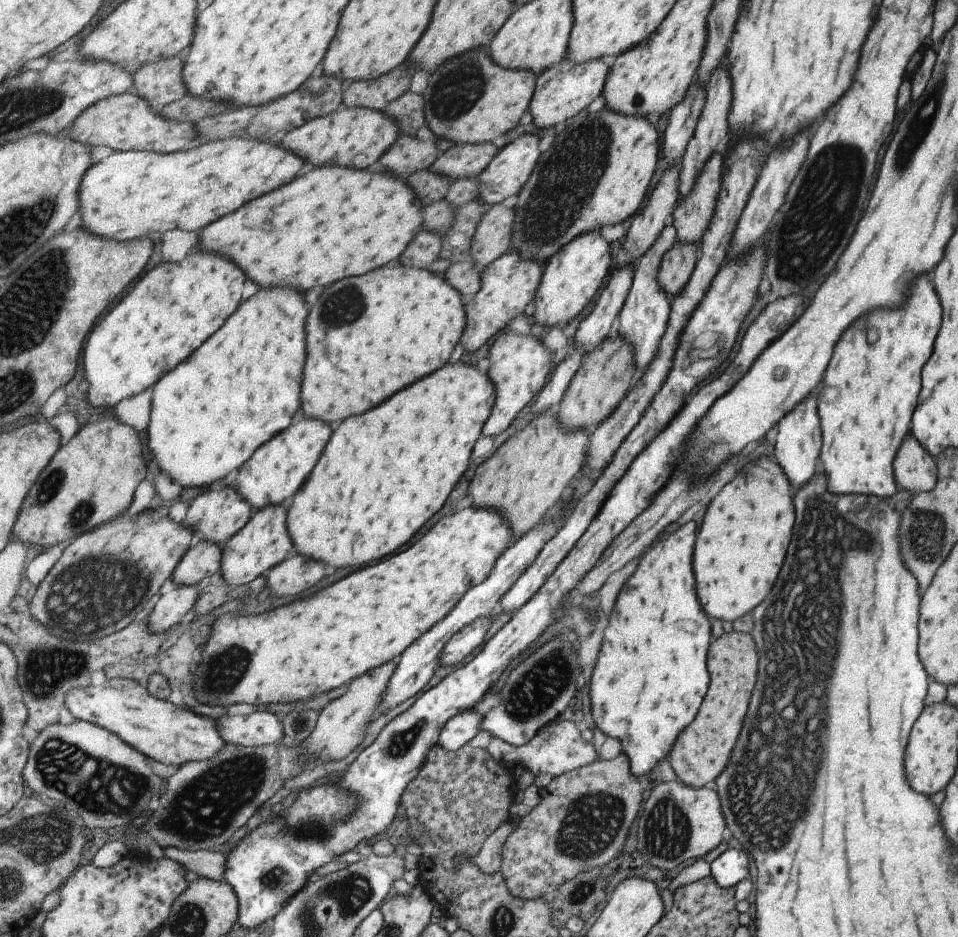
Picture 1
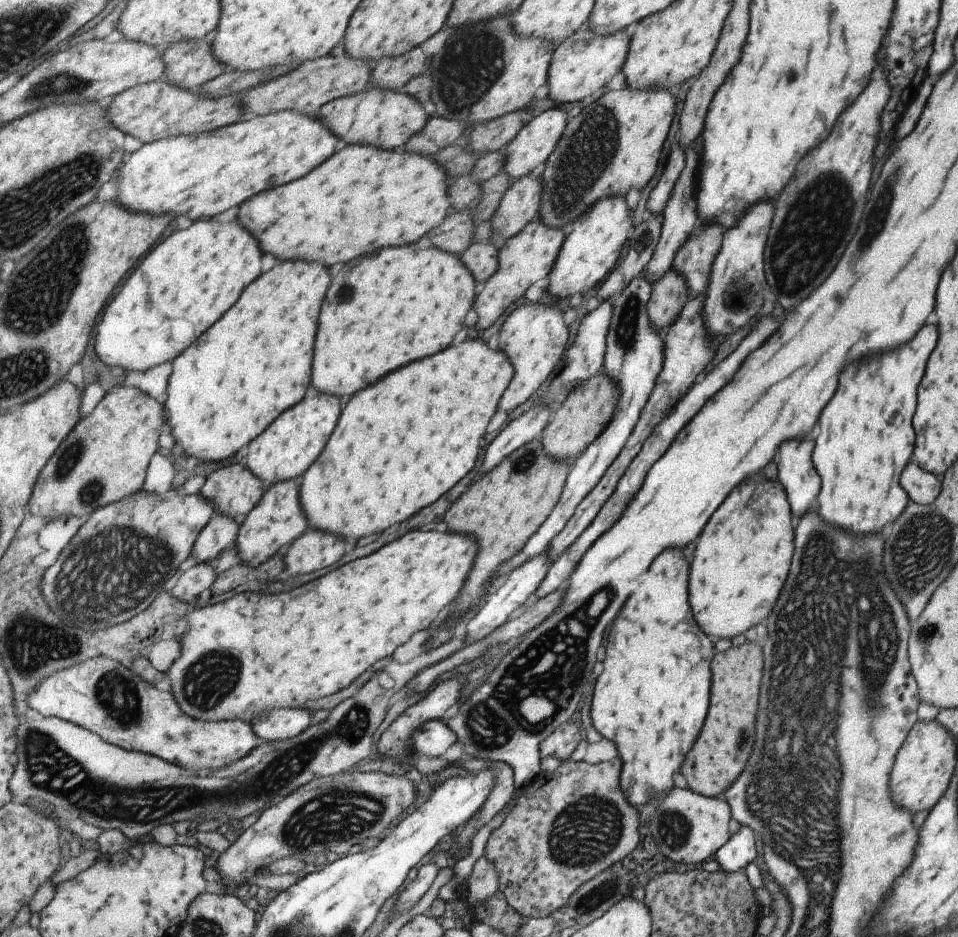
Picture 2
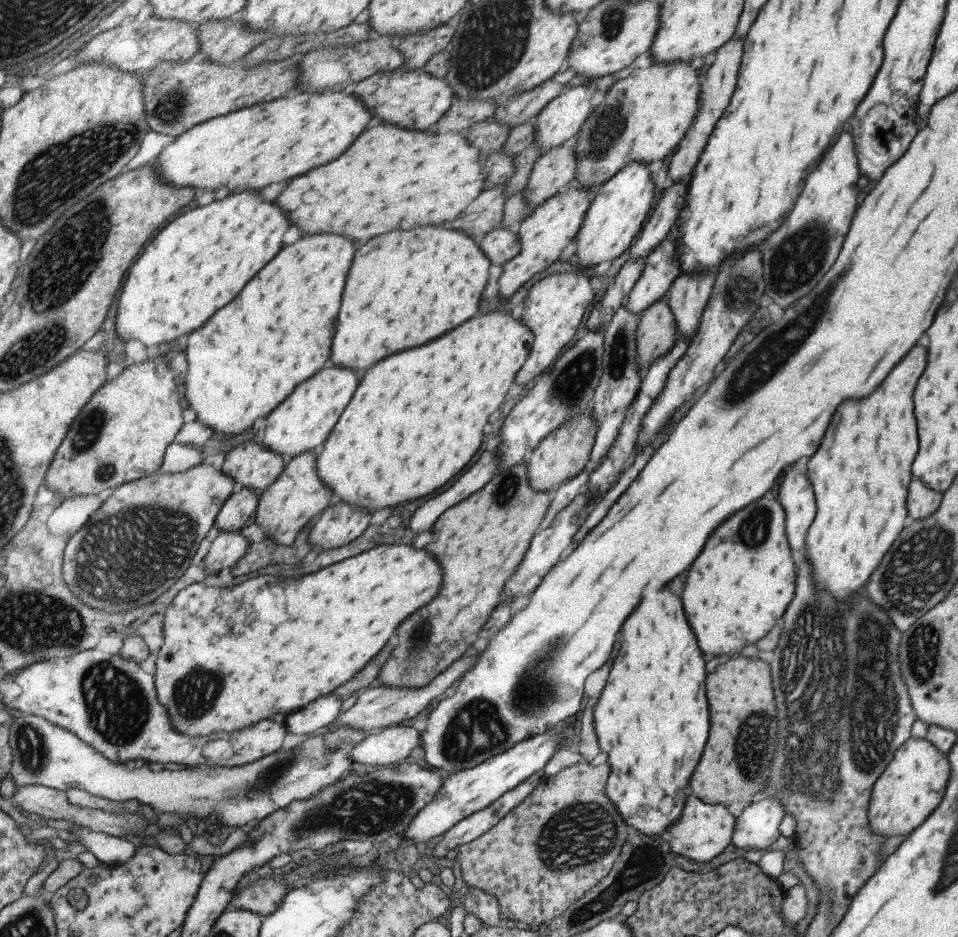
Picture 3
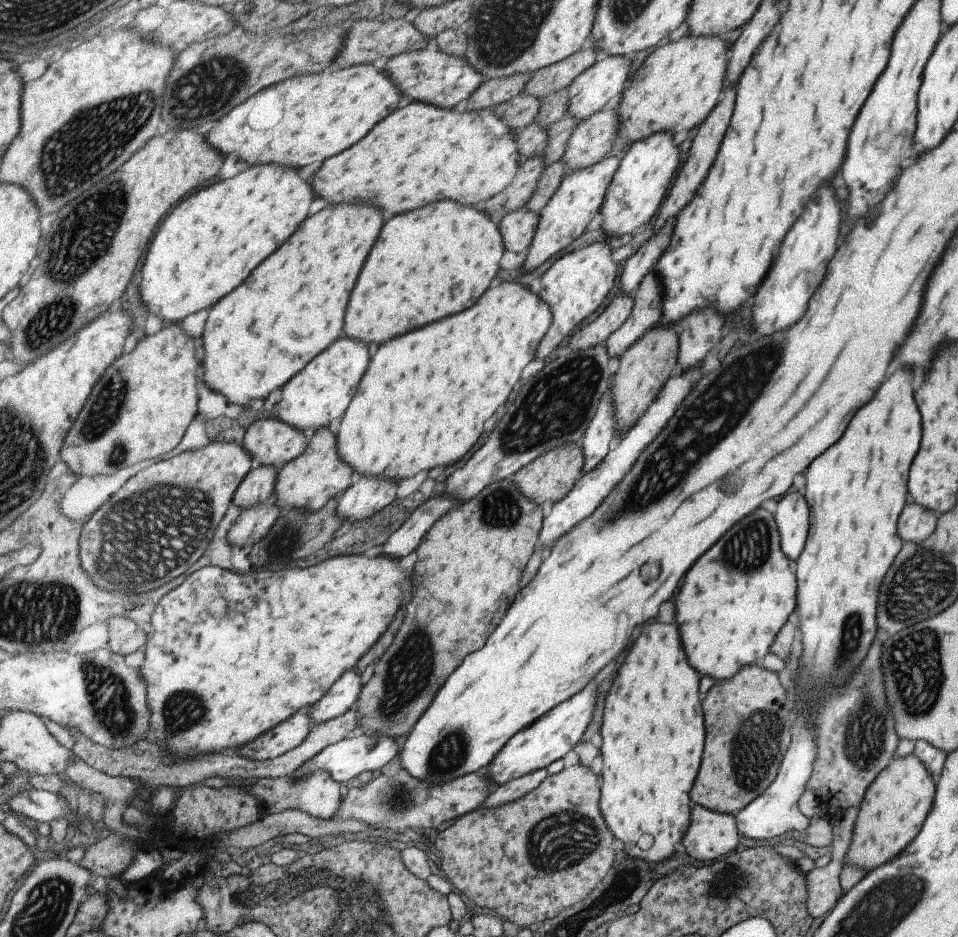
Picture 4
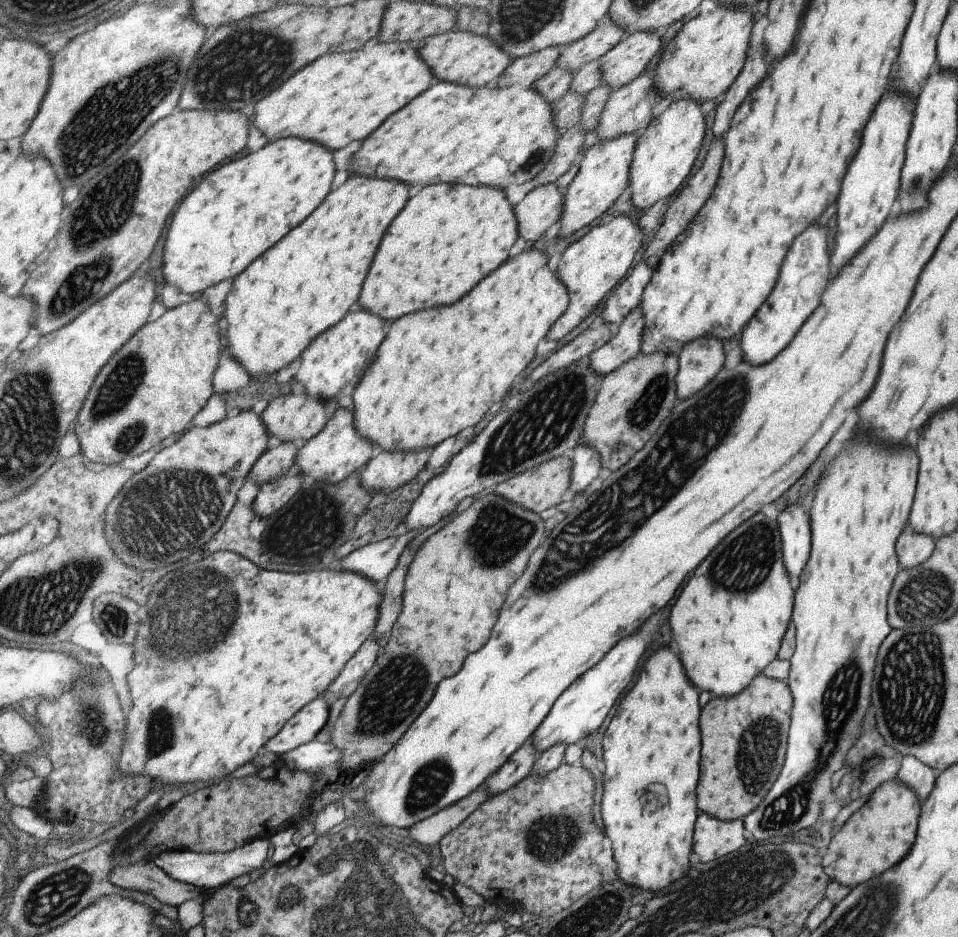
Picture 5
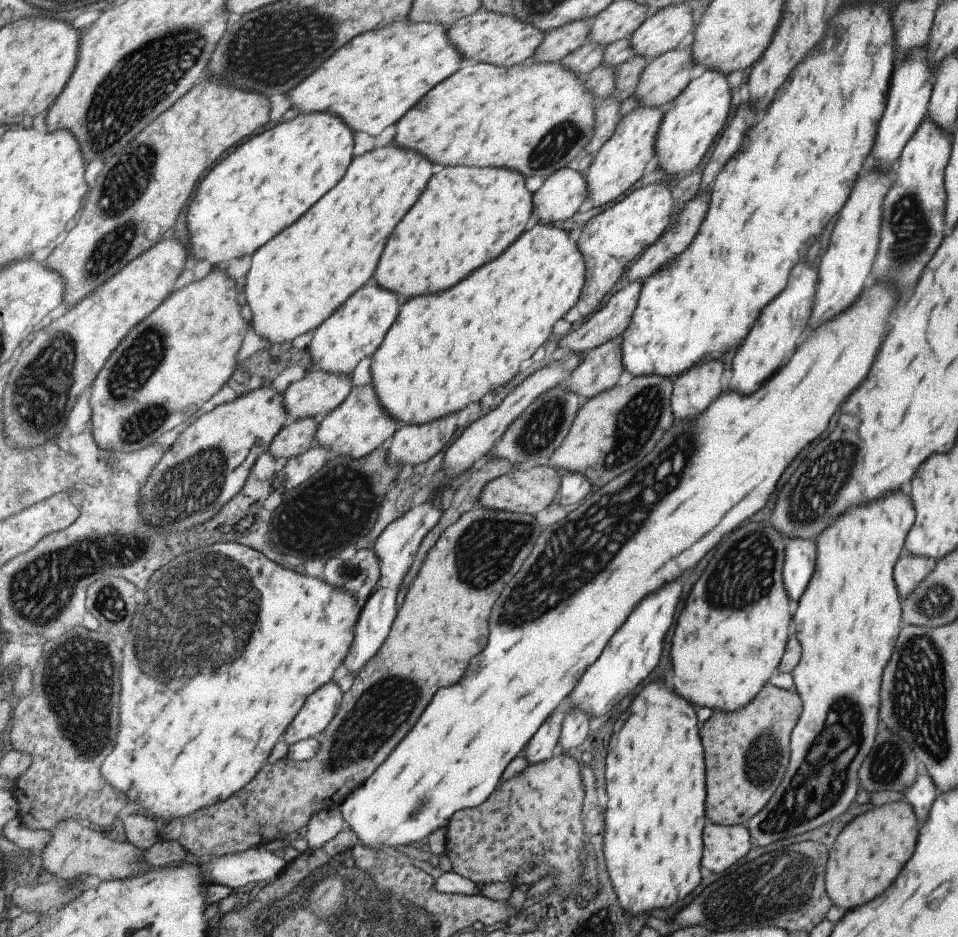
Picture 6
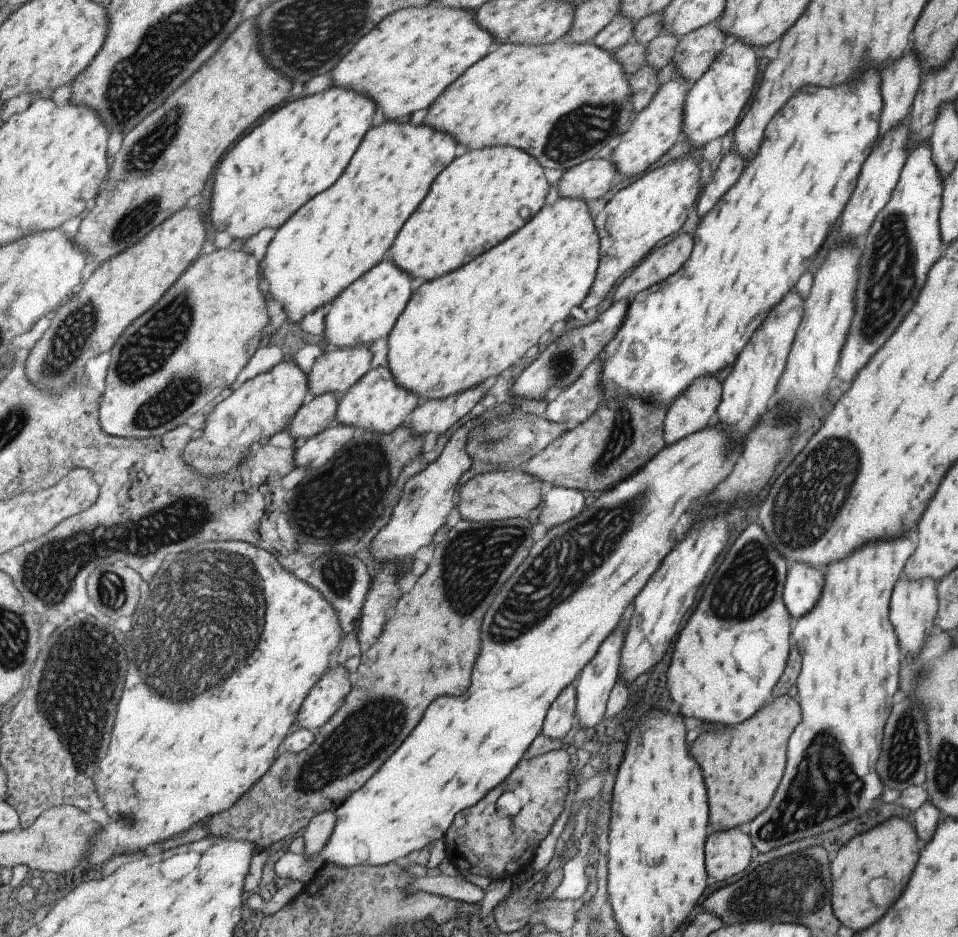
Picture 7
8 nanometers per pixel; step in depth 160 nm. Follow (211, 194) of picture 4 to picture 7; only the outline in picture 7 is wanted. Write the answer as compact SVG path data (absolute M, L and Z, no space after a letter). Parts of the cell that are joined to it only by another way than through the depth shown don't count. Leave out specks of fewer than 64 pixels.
M327 87L324 91L283 106L259 124L219 166L215 178L214 200L211 201L211 222L214 231L225 231L233 237L233 245L242 244L263 229L281 228L302 206L323 190L331 188L343 176L351 158L359 150L366 134L371 130L378 103L360 91L344 87Z

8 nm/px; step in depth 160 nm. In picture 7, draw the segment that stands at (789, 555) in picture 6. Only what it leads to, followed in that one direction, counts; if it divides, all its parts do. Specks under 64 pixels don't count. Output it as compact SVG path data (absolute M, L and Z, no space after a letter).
M800 562L789 563L787 568L783 604L793 618L799 618L803 612L809 612L815 598L819 598L823 574L821 570L815 570L815 565Z

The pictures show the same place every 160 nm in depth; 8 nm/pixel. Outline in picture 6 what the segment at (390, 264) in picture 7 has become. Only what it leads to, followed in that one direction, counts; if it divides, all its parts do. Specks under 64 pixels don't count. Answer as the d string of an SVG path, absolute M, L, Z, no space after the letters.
M374 278L371 279L353 294L349 301L342 304L331 318L314 330L307 347L312 362L328 373L352 375L361 360L373 358L378 352L390 328L398 320L401 310L398 295L394 291L380 287Z

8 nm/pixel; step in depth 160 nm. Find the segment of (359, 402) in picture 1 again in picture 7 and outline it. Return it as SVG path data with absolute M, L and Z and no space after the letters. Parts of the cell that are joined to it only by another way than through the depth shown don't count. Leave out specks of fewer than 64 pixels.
M485 147L471 149L457 157L431 187L427 198L419 206L414 216L403 226L389 250L399 267L409 271L415 278L432 281L469 264L473 258L495 248L513 232L523 228L547 202L551 190L543 165L527 151L517 147Z

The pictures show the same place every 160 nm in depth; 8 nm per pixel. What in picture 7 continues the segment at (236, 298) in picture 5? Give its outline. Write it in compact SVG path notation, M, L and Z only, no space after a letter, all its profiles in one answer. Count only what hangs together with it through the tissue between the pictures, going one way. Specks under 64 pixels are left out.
M396 121L371 128L362 144L355 162L351 162L347 168L347 174L343 173L343 178L339 178L331 190L325 190L302 206L287 221L287 226L276 230L268 246L261 272L268 286L269 297L285 308L292 323L301 322L307 314L332 303L349 285L383 262L403 226L427 198L439 174L468 151L458 143L458 139L436 131L434 127L398 124Z

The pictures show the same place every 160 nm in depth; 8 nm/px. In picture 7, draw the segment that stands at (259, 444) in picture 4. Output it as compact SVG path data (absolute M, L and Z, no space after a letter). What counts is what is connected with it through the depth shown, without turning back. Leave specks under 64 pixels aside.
M368 346L354 349L325 349L308 373L310 378L310 393L314 395L314 398L333 393L341 400L371 371L371 362L373 362L373 354L371 354Z

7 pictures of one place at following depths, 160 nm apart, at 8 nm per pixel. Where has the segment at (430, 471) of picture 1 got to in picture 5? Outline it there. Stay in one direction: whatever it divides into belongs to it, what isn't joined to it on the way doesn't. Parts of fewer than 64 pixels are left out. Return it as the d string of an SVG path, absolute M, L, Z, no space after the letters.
M526 248L513 260L506 262L494 273L491 273L479 286L475 286L475 290L471 294L467 294L467 298L463 298L459 304L445 306L445 308L433 308L433 310L425 310L425 312L417 312L417 314L409 314L407 318L401 318L403 322L399 320L389 324L386 340L379 347L375 360L365 371L353 394L352 410L355 414L355 420L357 420L358 431L368 441L374 443L375 448L380 452L416 453L421 449L434 448L437 444L441 444L445 438L457 436L465 428L475 428L487 416L489 410L495 409L495 404L504 402L509 390L512 390L513 382L519 376L526 375L530 371L529 364L534 361L533 358L535 358L537 346L541 344L543 338L549 336L550 330L554 328L554 325L566 313L568 304L569 291L566 284L562 282L562 278L557 270L551 272L551 268L547 264L547 256L539 250L528 250Z

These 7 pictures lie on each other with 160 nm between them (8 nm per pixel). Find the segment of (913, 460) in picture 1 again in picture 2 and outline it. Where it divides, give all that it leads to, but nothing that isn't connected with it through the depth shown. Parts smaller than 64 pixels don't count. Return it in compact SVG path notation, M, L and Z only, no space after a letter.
M911 462L899 476L899 486L907 492L909 500L917 504L929 504L939 494L939 480Z

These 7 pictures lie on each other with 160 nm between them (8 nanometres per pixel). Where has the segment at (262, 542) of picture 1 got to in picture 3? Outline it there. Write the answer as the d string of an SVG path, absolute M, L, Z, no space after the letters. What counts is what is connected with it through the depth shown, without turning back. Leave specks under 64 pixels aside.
M309 451L287 463L282 476L264 491L258 504L256 520L267 537L278 544L291 546L297 534L309 522L317 520L334 501L334 492L319 476L317 458L313 458L312 451Z

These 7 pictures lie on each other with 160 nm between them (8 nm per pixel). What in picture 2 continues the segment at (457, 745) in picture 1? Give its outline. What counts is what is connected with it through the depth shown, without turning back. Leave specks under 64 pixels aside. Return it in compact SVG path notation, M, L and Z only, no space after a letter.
M437 719L422 726L414 734L413 754L417 756L442 757L453 744L457 744L458 736L450 729L448 722Z

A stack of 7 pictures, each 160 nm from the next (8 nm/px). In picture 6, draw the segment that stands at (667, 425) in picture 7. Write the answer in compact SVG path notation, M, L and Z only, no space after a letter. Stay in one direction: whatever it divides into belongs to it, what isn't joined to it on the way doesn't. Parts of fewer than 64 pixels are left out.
M709 360L674 376L670 409L675 420L697 416L721 392L721 360Z

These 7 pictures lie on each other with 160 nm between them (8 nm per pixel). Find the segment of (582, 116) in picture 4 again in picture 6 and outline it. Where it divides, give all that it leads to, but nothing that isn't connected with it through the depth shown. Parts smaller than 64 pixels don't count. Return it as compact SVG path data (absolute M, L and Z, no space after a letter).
M677 3L674 5L660 8L657 12L651 12L647 18L632 32L628 37L632 53L645 60L651 60L657 55L670 51L677 46L677 42L694 29L695 20L693 20L693 12L687 8L687 4Z

